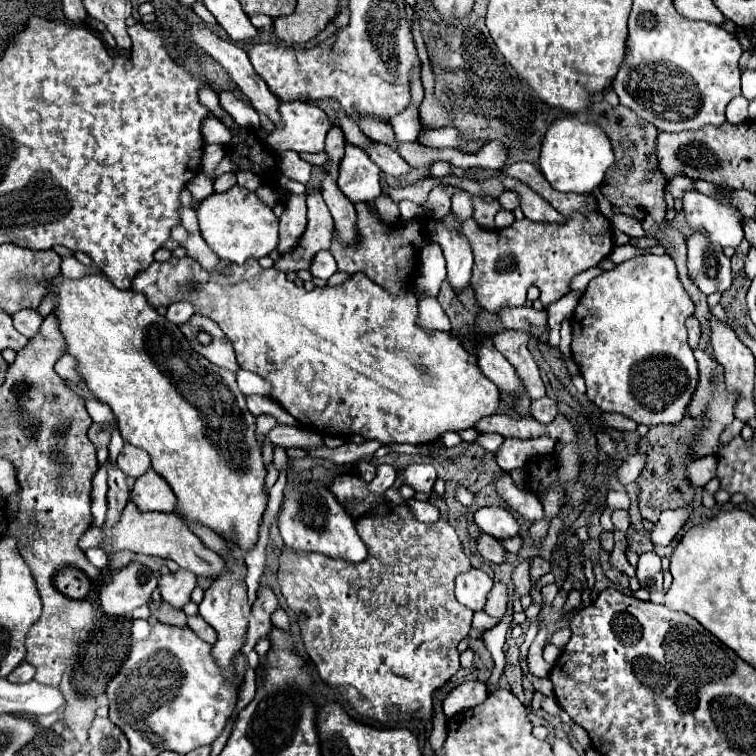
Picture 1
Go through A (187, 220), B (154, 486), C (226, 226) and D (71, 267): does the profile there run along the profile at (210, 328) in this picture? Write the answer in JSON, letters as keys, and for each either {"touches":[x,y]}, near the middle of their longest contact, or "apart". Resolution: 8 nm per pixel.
{"A":"apart","B":"apart","C":"apart","D":"apart"}

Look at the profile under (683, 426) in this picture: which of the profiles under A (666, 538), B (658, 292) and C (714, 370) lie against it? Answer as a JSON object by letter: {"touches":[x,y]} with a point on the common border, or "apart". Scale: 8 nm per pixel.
{"A":{"touches":[671,509]},"B":{"touches":[668,423]},"C":{"touches":[696,433]}}

